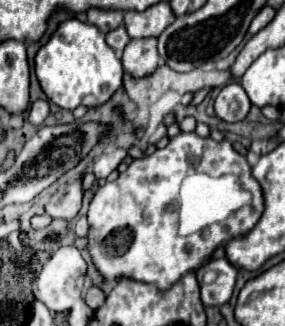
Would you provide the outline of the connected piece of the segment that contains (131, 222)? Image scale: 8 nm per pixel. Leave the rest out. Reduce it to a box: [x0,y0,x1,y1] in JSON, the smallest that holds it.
[88,132,264,290]

